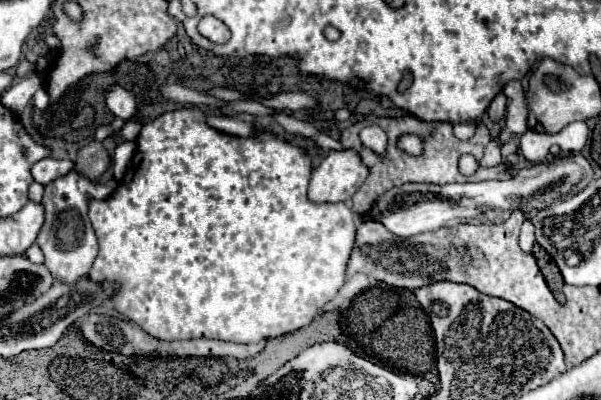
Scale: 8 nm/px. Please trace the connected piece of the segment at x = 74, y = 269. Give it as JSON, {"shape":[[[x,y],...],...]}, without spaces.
{"shape":[[[70,171],[68,175],[58,177],[44,187],[42,205],[46,211],[46,221],[36,237],[36,245],[42,249],[46,257],[44,265],[50,269],[54,279],[74,285],[88,275],[98,253],[98,243],[88,219],[88,199],[106,199],[114,189],[116,181],[110,181],[110,185],[98,185],[76,171]]]}

